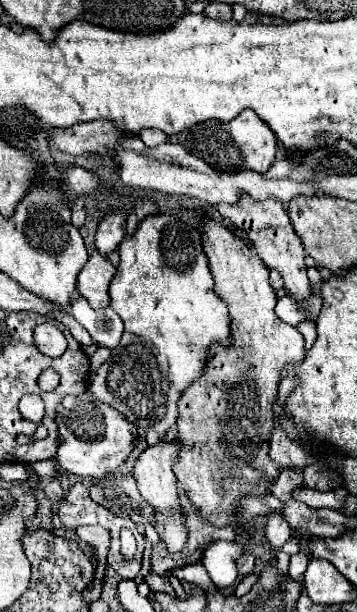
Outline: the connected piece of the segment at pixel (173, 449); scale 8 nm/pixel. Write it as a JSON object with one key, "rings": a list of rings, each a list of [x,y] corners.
{"rings":[[[178,438],[174,444],[170,446],[150,446],[148,450],[142,452],[142,456],[138,458],[136,466],[134,466],[134,478],[138,482],[138,490],[142,494],[144,500],[148,500],[148,504],[154,508],[154,528],[160,536],[160,540],[166,544],[168,552],[178,554],[186,548],[188,542],[188,516],[184,514],[180,500],[178,500],[178,482],[176,476],[172,472],[172,464],[176,460],[178,454]]]}

